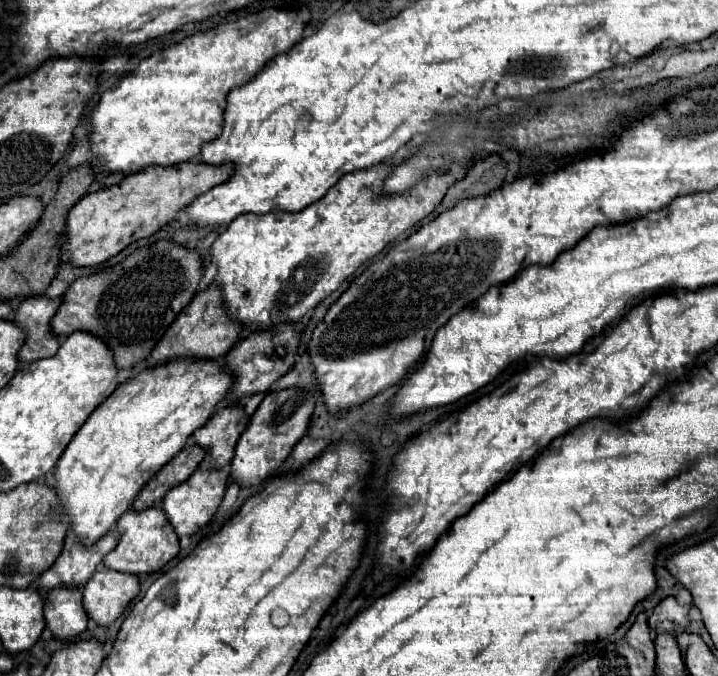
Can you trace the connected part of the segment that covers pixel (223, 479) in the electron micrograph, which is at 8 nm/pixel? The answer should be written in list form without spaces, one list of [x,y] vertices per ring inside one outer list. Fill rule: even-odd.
[[[195,470],[195,474],[191,474],[191,478],[187,478],[187,482],[181,482],[179,486],[175,486],[171,492],[167,492],[167,496],[163,498],[163,510],[169,518],[169,522],[173,524],[175,532],[179,536],[185,534],[195,534],[199,528],[203,528],[213,514],[217,512],[225,490],[229,484],[229,470]]]

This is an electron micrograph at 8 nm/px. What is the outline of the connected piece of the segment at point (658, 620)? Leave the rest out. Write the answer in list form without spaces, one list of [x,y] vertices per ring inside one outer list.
[[[675,598],[663,600],[649,616],[649,626],[657,634],[681,634],[689,624],[689,604],[683,606]]]

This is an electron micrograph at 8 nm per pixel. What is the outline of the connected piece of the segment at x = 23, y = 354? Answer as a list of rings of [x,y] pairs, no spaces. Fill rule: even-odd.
[[[31,296],[21,302],[15,314],[15,324],[27,328],[27,340],[19,352],[21,362],[33,362],[49,358],[59,350],[61,340],[51,330],[51,318],[61,304],[61,296],[47,298]]]

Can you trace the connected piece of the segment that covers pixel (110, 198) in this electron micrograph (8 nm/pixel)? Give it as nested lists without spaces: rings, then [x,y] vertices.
[[[201,160],[179,162],[179,166],[147,166],[139,174],[125,176],[119,184],[89,192],[75,204],[67,216],[63,256],[75,266],[97,266],[135,240],[153,236],[161,226],[175,220],[177,212],[193,202],[199,194],[211,190],[231,176],[231,166],[207,166]]]

